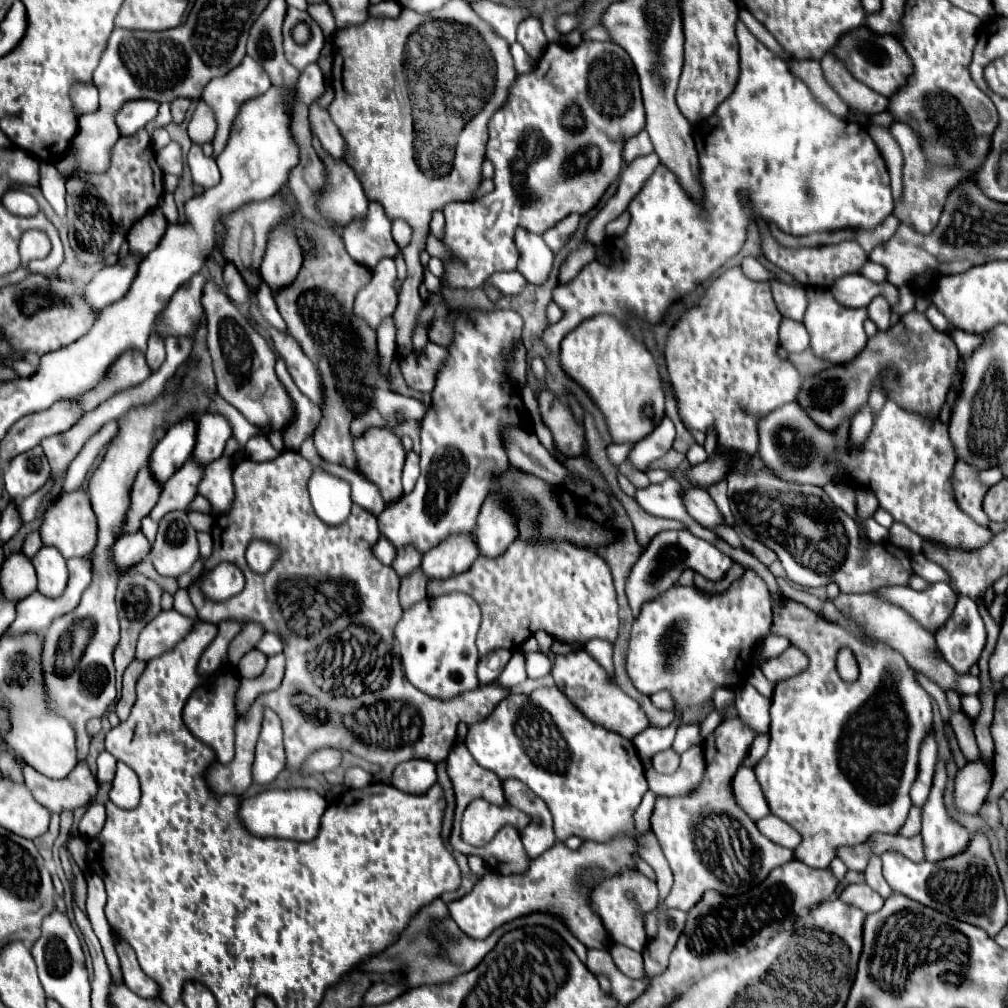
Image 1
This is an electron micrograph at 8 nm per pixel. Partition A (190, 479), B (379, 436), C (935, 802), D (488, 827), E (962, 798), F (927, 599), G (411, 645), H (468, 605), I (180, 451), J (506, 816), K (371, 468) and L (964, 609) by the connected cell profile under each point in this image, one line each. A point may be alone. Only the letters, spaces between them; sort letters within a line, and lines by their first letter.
A
B K
C
D J
E
F
G H
I
L

